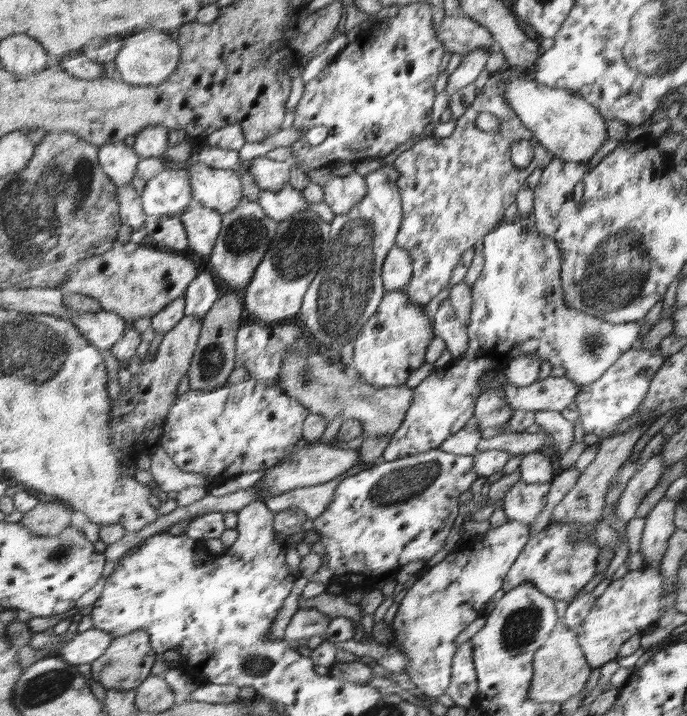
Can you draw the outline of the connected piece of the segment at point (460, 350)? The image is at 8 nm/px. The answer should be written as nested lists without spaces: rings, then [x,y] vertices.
[[[448,298],[440,304],[438,311],[433,316],[435,320],[434,336],[444,339],[445,348],[451,352],[454,360],[461,358],[469,343],[467,327],[455,317]]]

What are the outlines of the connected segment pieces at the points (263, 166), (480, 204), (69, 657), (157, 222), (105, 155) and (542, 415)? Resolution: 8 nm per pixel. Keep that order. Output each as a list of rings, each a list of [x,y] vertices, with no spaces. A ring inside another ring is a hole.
[[[262,156],[248,162],[248,172],[261,190],[279,190],[289,182],[291,161],[276,162]]]
[[[490,76],[468,110],[455,120],[456,126],[450,136],[444,138],[424,136],[410,149],[402,152],[390,167],[398,171],[399,178],[395,183],[400,184],[400,192],[404,192],[404,228],[399,228],[399,247],[410,253],[414,265],[413,278],[409,286],[404,288],[414,306],[424,307],[450,284],[452,270],[458,264],[462,253],[472,248],[476,240],[482,240],[493,231],[492,228],[502,220],[504,210],[514,202],[526,178],[536,169],[543,170],[548,167],[548,164],[556,158],[550,150],[539,143],[532,129],[524,125],[520,116],[512,110],[511,104],[504,98],[504,86],[500,81],[499,76]],[[483,112],[489,112],[498,118],[499,127],[495,131],[486,132],[476,126],[476,119]],[[516,140],[528,140],[534,146],[534,158],[530,166],[522,170],[511,162],[510,146]]]
[[[92,627],[83,633],[64,648],[61,656],[72,664],[92,664],[102,658],[108,648],[114,643],[114,634]]]
[[[149,216],[146,229],[157,246],[188,252],[188,231],[181,217]]]
[[[125,141],[110,142],[101,147],[100,162],[119,187],[132,184],[140,161],[136,149]]]
[[[537,410],[535,422],[550,434],[555,448],[559,450],[558,456],[564,454],[574,444],[573,423],[564,419],[560,411]]]

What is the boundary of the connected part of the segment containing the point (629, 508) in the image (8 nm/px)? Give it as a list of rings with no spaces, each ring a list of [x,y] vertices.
[[[659,453],[655,457],[648,459],[642,469],[627,482],[624,492],[620,495],[620,500],[616,504],[616,517],[628,523],[635,518],[638,506],[642,504],[644,497],[658,484],[660,477],[664,474],[668,466],[665,466],[663,455]]]

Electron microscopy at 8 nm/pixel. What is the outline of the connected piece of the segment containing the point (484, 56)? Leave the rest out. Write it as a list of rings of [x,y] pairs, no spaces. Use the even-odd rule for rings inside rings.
[[[494,48],[490,49],[490,51],[486,49],[474,49],[474,51],[470,51],[470,53],[462,57],[460,66],[452,72],[447,80],[446,95],[448,95],[449,100],[454,93],[468,86],[468,84],[472,84],[472,82],[478,78],[478,74],[484,70],[486,60],[488,60],[488,56],[490,56],[492,52],[494,52]]]

